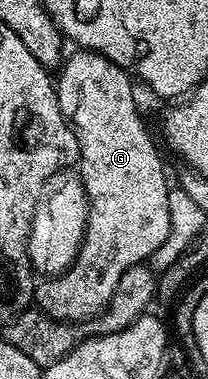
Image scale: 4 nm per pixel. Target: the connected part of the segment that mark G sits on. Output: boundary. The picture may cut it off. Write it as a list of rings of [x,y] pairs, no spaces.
[[[75,49],[75,52],[66,56],[61,70],[57,75],[57,90],[59,93],[59,108],[67,122],[75,130],[75,136],[79,142],[79,161],[77,164],[77,174],[83,180],[84,191],[87,194],[87,227],[83,235],[83,243],[80,245],[79,254],[74,259],[74,263],[68,267],[62,274],[56,274],[48,278],[48,283],[40,282],[33,296],[34,302],[41,308],[43,314],[50,315],[51,318],[60,321],[87,321],[99,314],[106,307],[107,303],[113,297],[117,287],[117,281],[121,281],[121,273],[133,265],[150,260],[153,252],[158,249],[169,235],[169,184],[167,184],[167,175],[163,172],[163,159],[159,156],[159,151],[155,148],[155,143],[151,140],[149,132],[143,128],[143,119],[139,116],[139,107],[135,104],[135,91],[131,88],[133,79],[122,67],[118,67],[113,61],[106,59],[104,55],[98,55],[95,51],[86,49]]]

